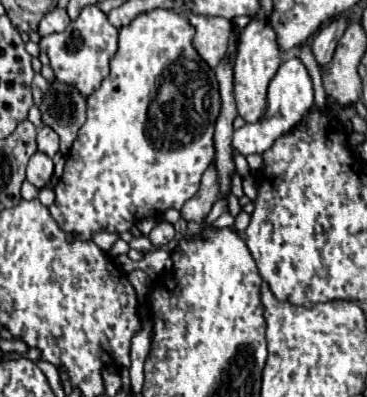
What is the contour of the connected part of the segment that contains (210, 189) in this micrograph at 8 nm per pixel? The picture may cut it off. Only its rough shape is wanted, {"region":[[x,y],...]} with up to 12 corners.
{"region":[[215,167],[203,173],[201,187],[183,209],[185,221],[201,223],[217,201]]}

